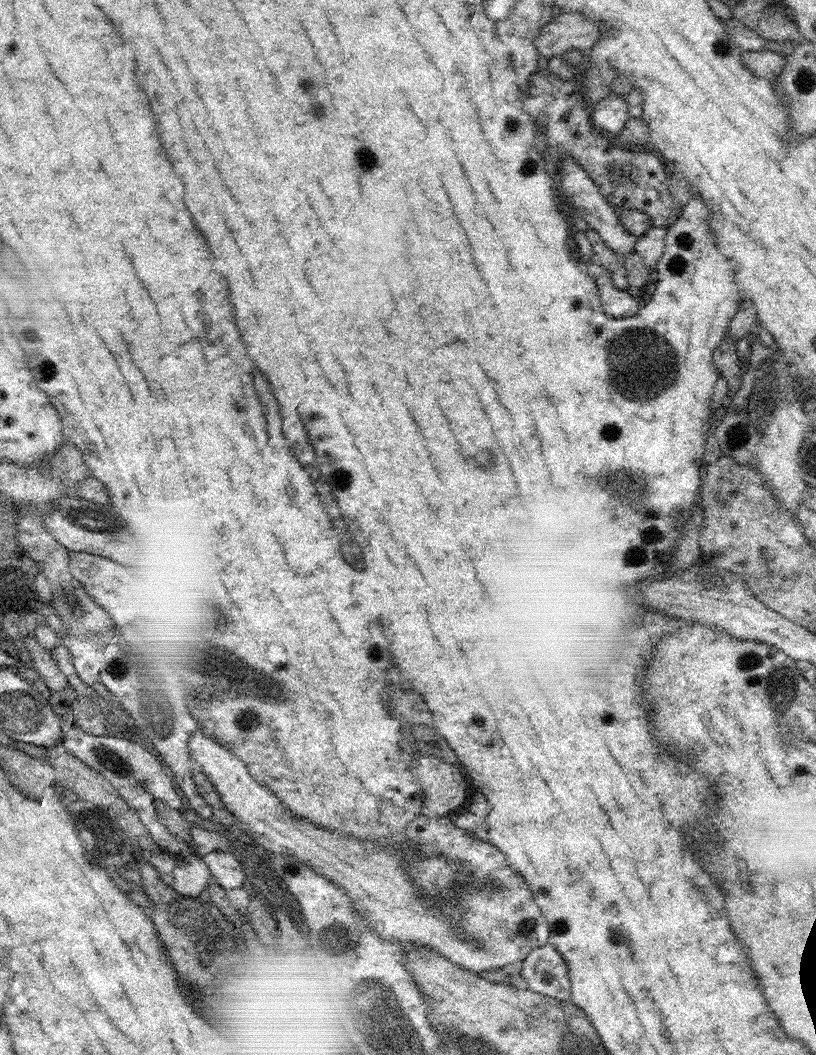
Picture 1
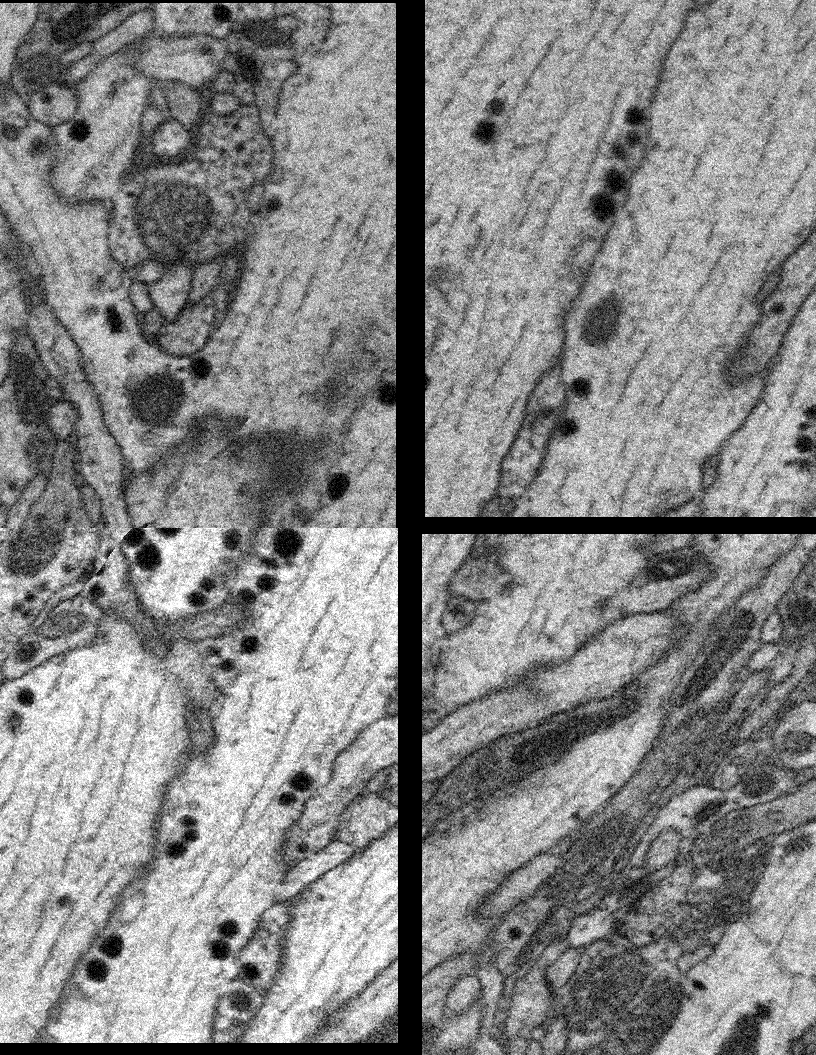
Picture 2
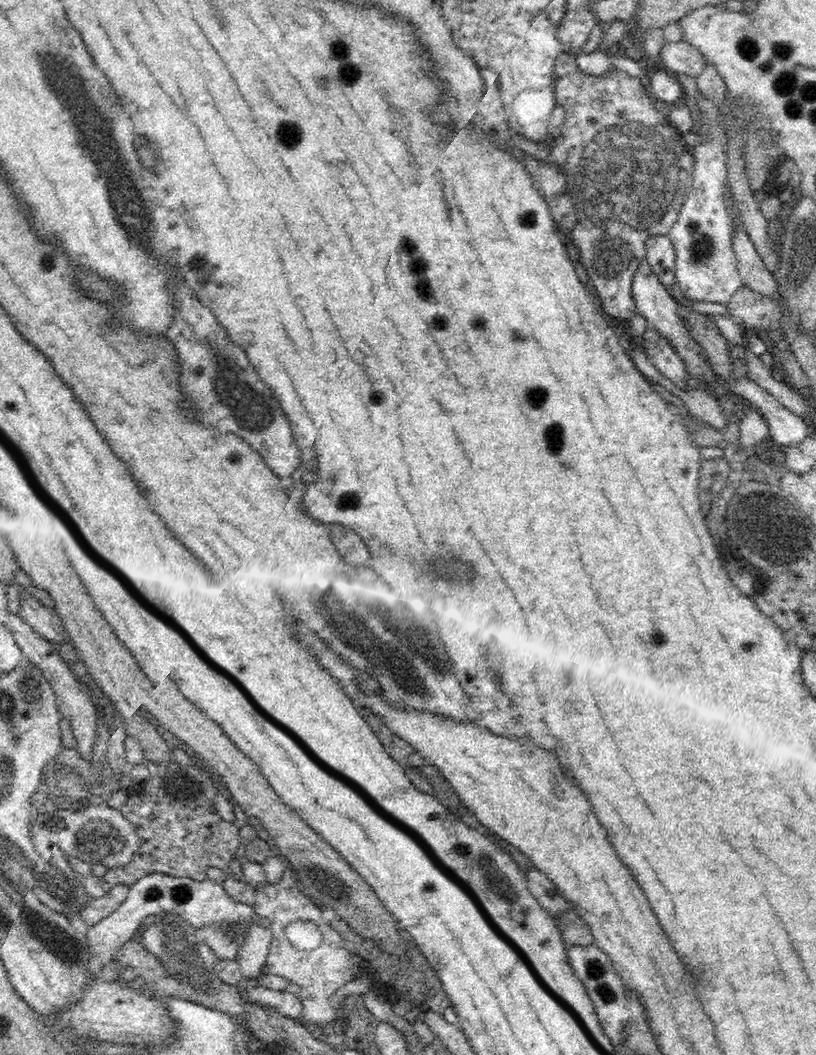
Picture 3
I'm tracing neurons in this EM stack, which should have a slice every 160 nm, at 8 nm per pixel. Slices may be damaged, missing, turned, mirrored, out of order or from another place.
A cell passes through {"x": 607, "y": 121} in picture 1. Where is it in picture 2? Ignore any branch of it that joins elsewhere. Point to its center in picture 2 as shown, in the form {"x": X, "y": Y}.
{"x": 170, "y": 140}

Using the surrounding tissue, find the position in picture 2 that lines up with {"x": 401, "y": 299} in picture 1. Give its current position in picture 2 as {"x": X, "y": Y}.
{"x": 386, "y": 351}

